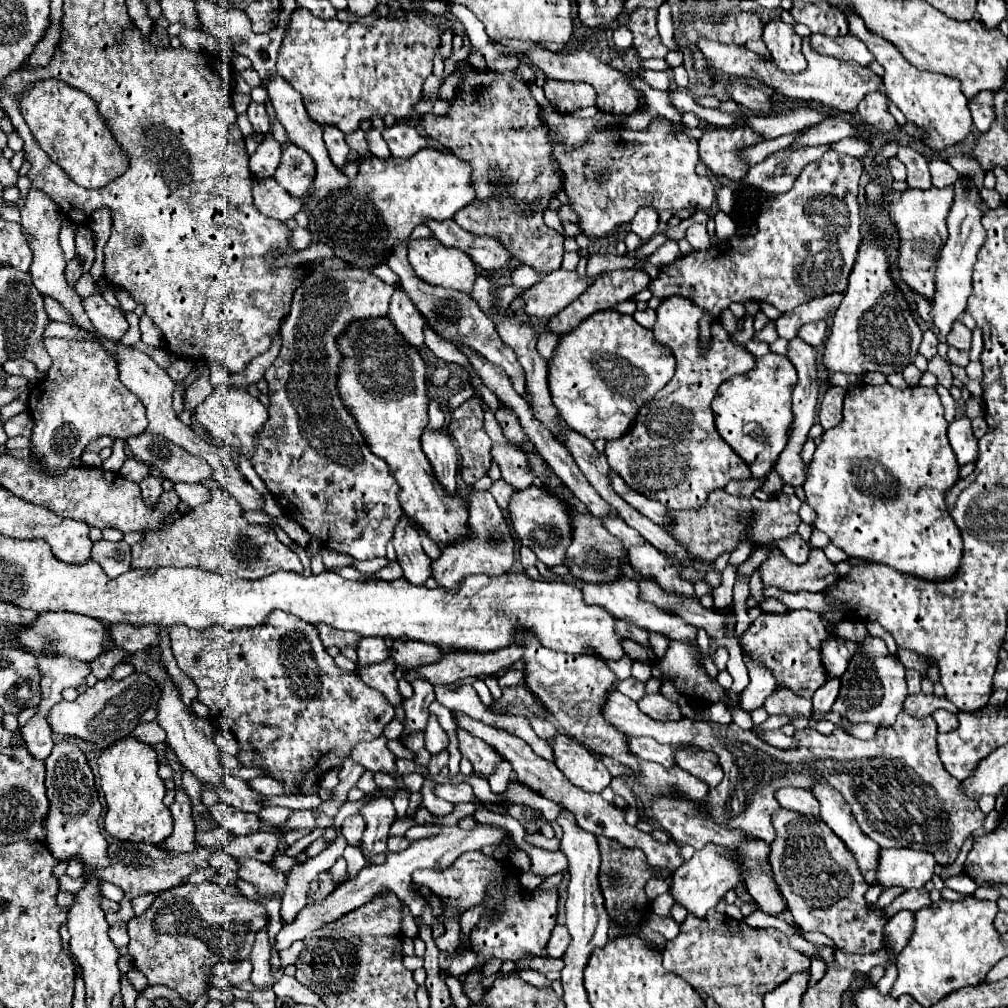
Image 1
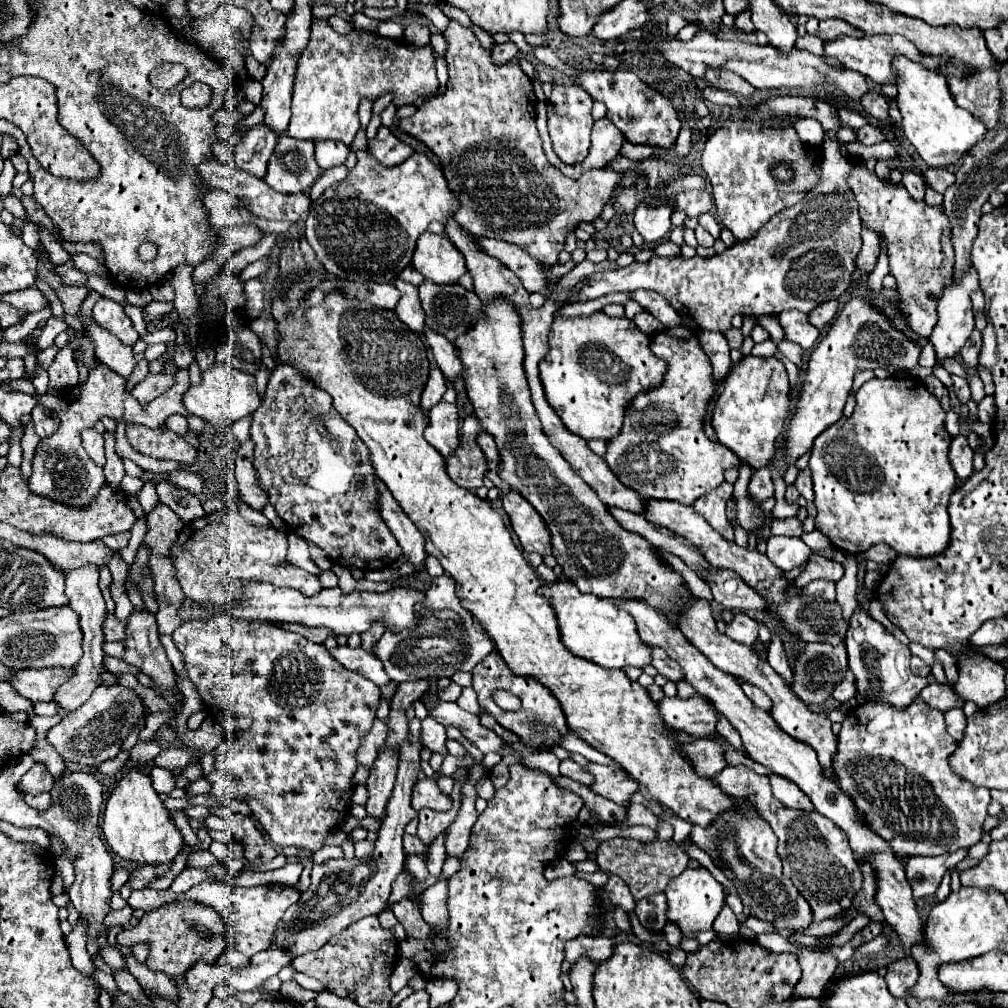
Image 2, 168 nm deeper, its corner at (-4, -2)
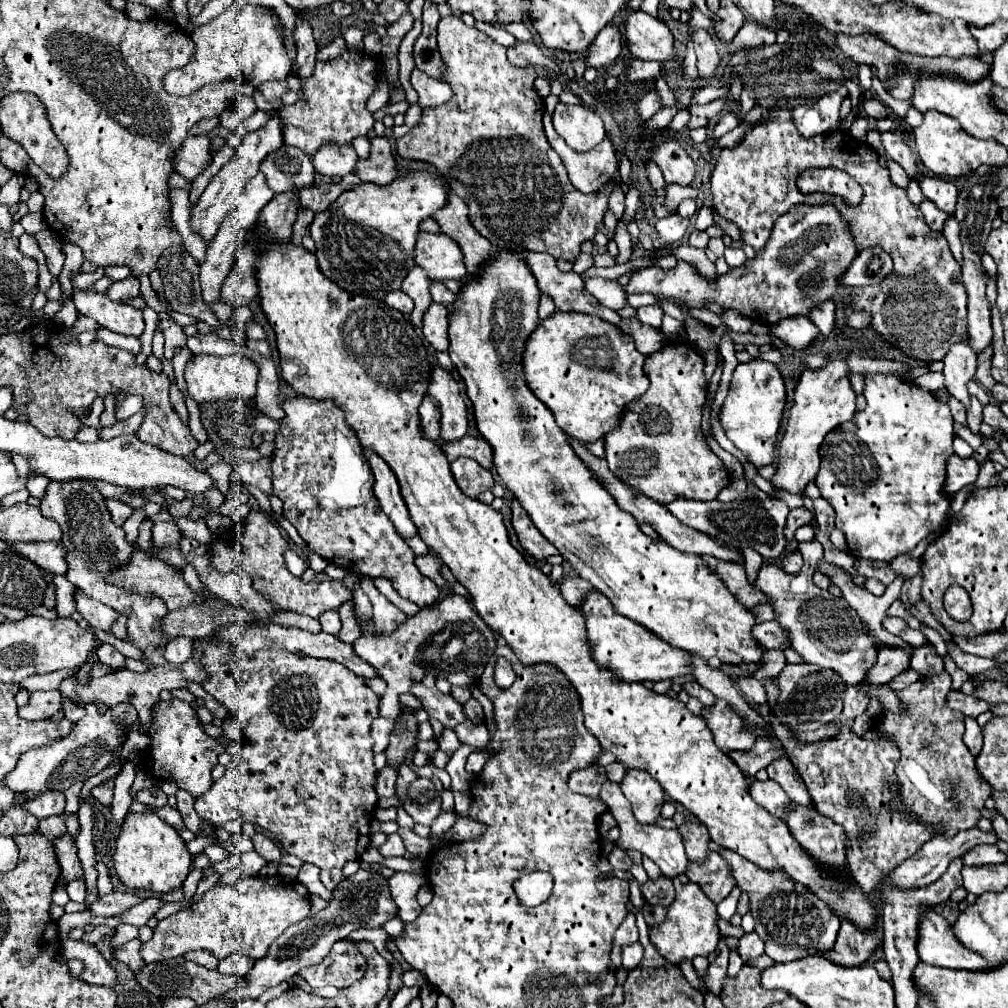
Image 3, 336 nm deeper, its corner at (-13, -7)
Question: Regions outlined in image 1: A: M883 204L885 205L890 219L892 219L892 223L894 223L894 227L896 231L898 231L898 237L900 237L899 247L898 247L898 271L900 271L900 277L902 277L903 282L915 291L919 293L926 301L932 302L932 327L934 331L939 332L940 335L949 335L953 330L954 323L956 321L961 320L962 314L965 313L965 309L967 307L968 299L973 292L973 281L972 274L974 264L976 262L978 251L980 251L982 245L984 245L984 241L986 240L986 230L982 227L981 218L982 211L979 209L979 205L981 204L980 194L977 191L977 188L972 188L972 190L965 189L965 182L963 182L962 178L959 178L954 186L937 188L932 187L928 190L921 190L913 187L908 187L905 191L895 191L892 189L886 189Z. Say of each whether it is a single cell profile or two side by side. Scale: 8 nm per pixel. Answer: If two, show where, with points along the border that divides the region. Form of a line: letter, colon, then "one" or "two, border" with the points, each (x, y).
A: two, border (953, 186), (952, 204), (946, 218), (946, 238), (938, 252), (933, 275), (931, 301)

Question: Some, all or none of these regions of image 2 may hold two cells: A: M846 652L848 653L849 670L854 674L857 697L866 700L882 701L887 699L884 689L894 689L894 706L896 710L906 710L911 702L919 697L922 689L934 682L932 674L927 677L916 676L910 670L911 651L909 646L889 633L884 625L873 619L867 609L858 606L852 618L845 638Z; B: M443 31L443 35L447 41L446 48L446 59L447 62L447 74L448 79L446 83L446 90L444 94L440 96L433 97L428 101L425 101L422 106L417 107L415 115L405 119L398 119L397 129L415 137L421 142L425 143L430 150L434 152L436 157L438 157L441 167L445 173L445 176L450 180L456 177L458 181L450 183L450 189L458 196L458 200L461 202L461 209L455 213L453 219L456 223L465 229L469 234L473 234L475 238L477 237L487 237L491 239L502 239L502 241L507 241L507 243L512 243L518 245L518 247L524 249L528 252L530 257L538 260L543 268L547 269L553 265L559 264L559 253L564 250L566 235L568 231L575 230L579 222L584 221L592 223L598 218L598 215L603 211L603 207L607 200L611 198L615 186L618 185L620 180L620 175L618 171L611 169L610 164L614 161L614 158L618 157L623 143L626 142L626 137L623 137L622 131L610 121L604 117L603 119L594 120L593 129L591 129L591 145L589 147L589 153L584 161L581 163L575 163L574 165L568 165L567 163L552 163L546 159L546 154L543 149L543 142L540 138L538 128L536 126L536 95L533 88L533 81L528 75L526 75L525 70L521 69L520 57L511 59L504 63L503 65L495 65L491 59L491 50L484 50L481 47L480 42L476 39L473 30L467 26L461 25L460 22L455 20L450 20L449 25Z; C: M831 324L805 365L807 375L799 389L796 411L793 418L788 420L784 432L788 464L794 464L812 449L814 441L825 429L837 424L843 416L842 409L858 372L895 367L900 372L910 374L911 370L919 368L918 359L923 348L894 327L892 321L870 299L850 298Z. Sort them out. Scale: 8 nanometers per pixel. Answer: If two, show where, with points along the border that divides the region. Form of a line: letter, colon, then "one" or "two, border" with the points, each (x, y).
A: one
B: two, border (550, 164), (553, 164), (564, 174), (572, 178), (577, 178), (589, 168), (610, 167)
C: one

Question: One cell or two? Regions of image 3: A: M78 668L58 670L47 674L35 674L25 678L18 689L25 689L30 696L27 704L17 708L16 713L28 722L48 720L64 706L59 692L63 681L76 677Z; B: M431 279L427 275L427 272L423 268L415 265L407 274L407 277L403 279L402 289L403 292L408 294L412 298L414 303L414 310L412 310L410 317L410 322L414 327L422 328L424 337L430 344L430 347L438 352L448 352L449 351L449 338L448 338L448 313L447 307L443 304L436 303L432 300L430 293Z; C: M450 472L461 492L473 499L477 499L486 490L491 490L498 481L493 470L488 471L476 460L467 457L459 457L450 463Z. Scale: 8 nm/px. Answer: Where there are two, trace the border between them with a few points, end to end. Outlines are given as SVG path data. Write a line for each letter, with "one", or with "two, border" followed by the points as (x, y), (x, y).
A: two, border (58, 691), (56, 689), (38, 690), (30, 693)
B: two, border (433, 301), (422, 315), (422, 327)
C: one

